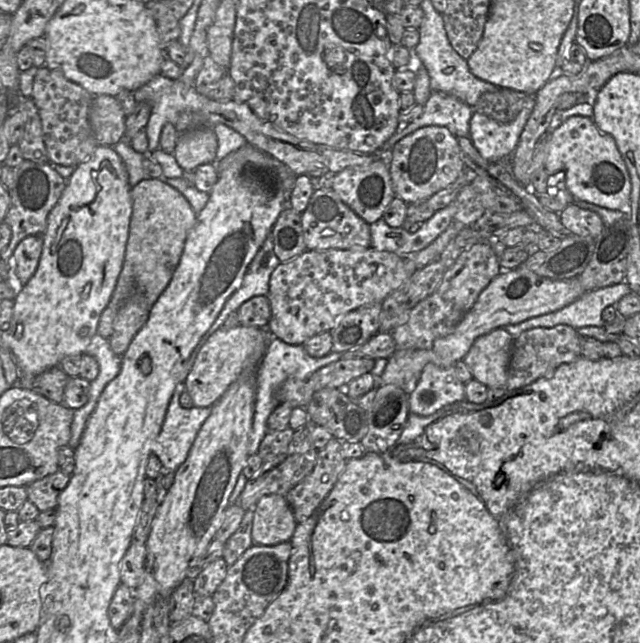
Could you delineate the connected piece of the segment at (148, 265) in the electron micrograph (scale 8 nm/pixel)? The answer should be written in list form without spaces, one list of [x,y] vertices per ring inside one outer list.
[[[144,179],[131,190],[132,216],[124,264],[110,302],[101,313],[97,333],[109,339],[119,309],[136,292],[141,292],[152,307],[165,288],[180,261],[190,230],[197,222],[197,215],[187,199],[161,179]]]

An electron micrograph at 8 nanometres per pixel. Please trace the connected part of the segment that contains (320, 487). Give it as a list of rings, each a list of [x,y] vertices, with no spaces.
[[[334,437],[317,454],[312,472],[285,495],[297,523],[304,522],[314,513],[346,466],[342,442]]]

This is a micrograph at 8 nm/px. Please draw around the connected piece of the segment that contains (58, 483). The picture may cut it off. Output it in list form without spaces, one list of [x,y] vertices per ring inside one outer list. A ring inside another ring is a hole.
[[[60,469],[54,474],[45,476],[29,484],[27,488],[28,500],[31,501],[40,512],[48,509],[56,509],[58,497],[66,488],[71,476]]]

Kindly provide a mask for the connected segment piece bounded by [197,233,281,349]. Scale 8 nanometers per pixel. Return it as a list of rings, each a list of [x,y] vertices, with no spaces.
[[[270,233],[249,264],[242,285],[228,298],[215,322],[201,337],[197,344],[199,349],[244,302],[256,296],[268,296],[271,274],[280,263],[274,252],[273,237]]]

